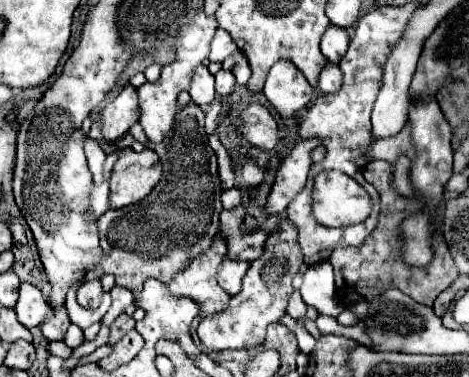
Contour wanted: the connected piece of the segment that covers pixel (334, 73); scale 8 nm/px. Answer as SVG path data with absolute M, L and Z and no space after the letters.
M328 63L322 73L320 73L320 81L318 81L318 89L322 93L336 93L336 89L340 89L340 81L342 81L342 71L338 65Z

